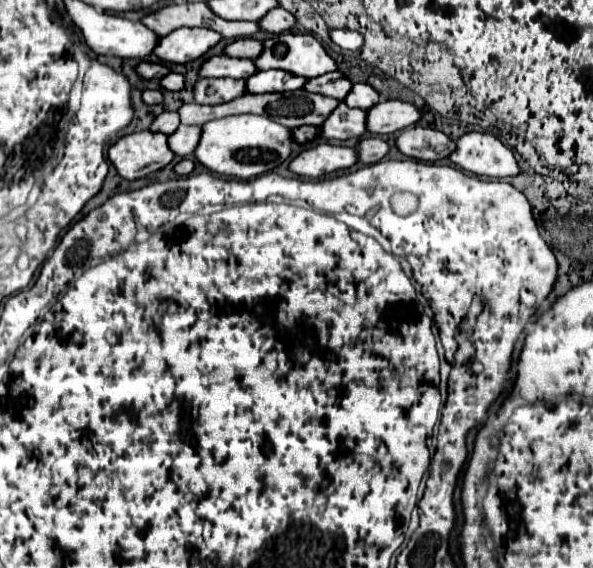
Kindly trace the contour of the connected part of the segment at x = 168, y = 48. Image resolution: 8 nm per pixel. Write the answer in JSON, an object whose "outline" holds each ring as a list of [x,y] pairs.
{"outline":[[[181,28],[157,40],[153,54],[163,62],[185,64],[203,56],[221,36],[209,28]]]}

